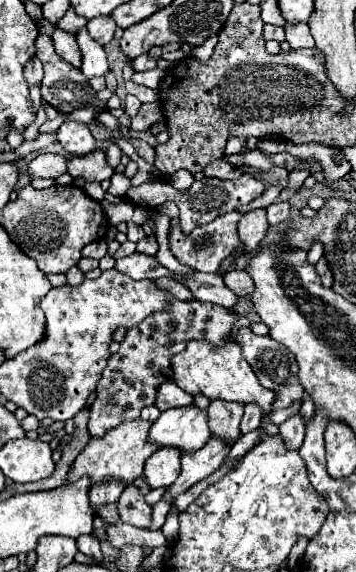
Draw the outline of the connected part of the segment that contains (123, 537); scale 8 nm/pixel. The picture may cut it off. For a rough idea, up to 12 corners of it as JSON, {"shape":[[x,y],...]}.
{"shape":[[117,523],[107,527],[107,541],[119,551],[125,545],[159,547],[161,531]]}

